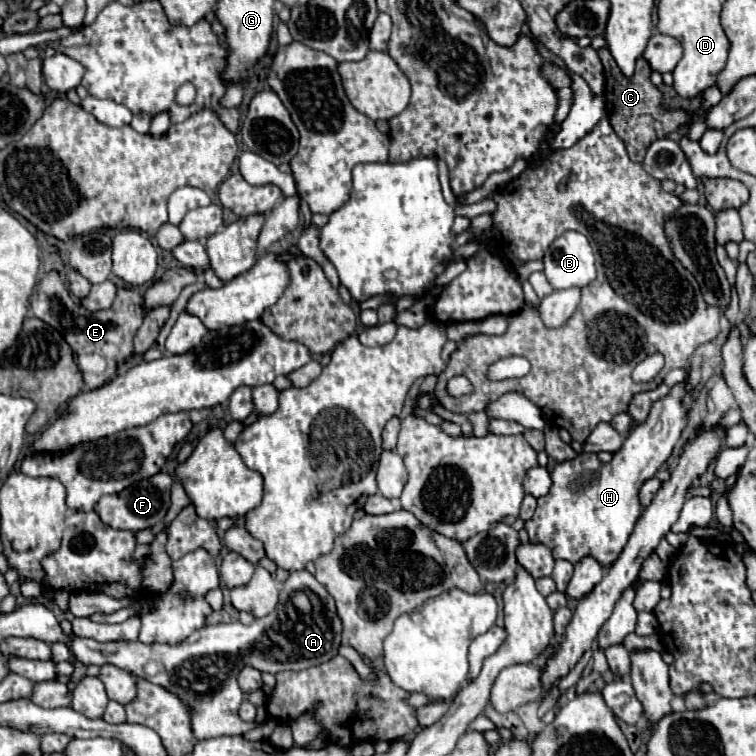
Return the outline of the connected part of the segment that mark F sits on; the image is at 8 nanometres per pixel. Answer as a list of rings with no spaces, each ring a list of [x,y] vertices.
[[[157,473],[145,481],[139,481],[131,487],[127,487],[121,493],[115,495],[103,495],[99,499],[99,503],[95,505],[97,515],[101,517],[103,523],[107,523],[113,529],[129,529],[129,531],[141,531],[141,529],[149,529],[155,523],[163,521],[169,505],[171,505],[171,475],[167,473]]]

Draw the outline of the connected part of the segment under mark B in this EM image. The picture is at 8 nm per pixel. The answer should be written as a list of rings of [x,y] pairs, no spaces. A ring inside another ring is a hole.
[[[565,231],[547,249],[545,275],[553,289],[587,287],[595,279],[595,257],[587,237],[579,231]]]

